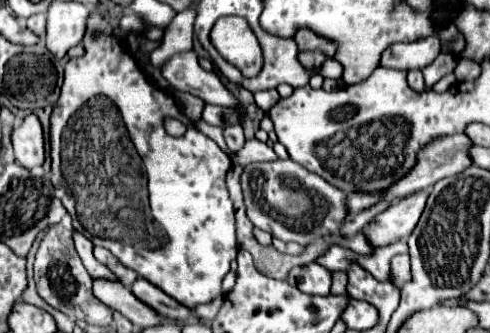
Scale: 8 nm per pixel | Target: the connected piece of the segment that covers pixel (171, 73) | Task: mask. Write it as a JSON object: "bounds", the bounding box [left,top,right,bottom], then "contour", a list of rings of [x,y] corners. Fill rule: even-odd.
{"bounds":[161,51,237,109],"contour":[[[185,51],[169,57],[161,65],[163,77],[173,85],[175,91],[187,91],[205,103],[223,105],[237,109],[237,99],[231,95],[227,85],[219,79],[219,75],[205,71],[199,65],[199,57],[195,51]]]}

